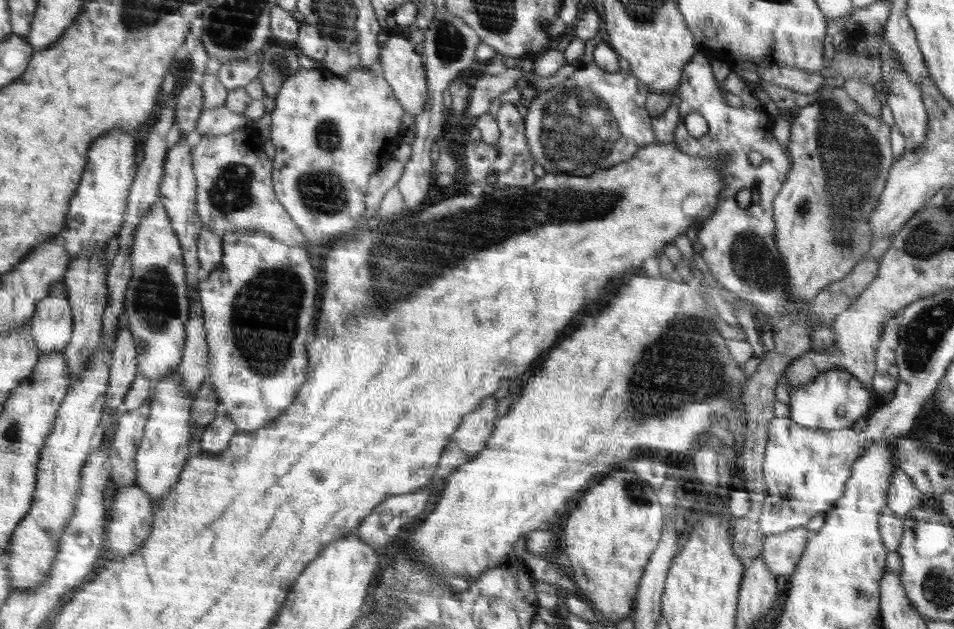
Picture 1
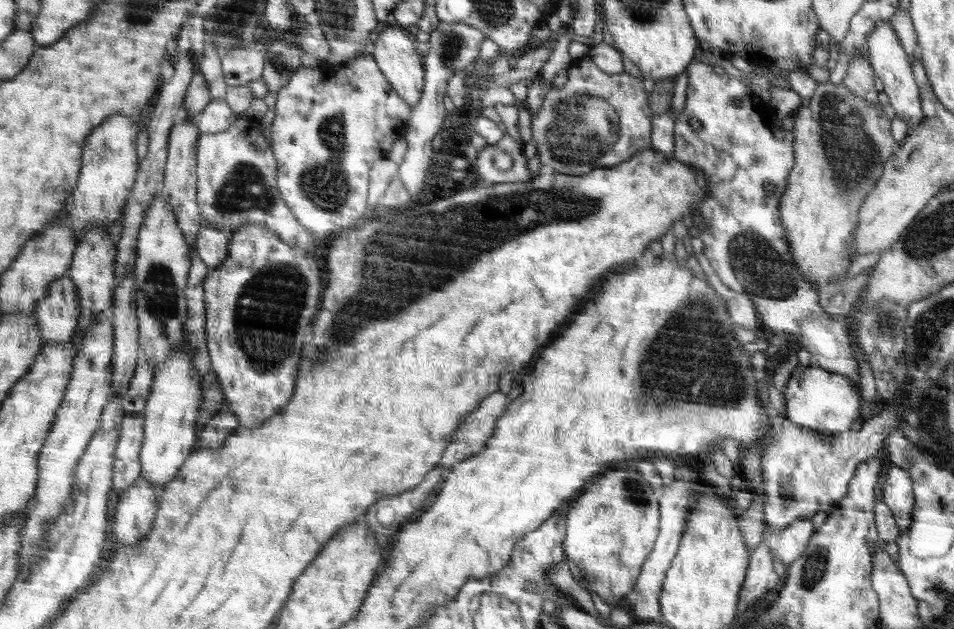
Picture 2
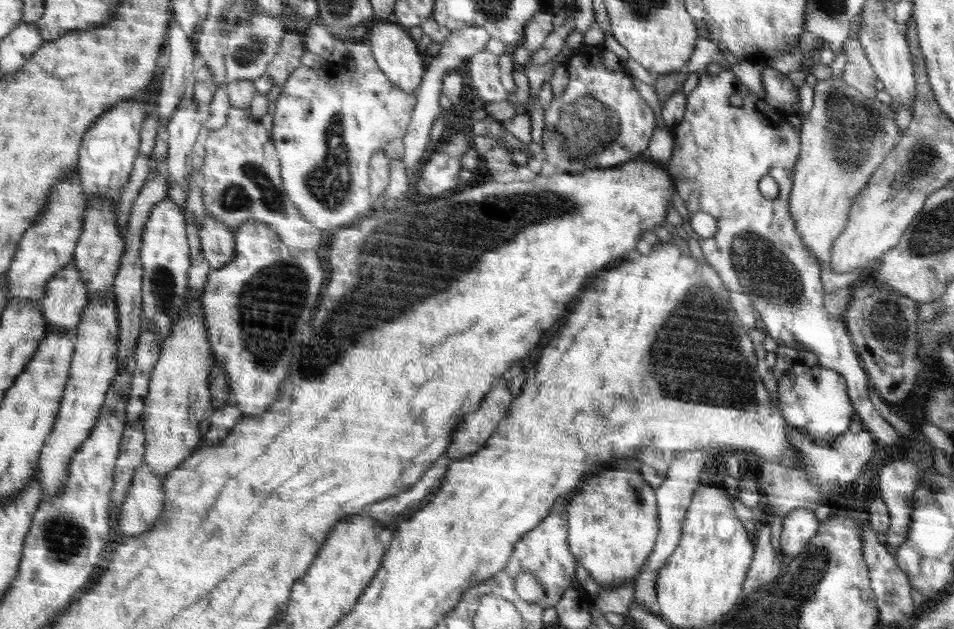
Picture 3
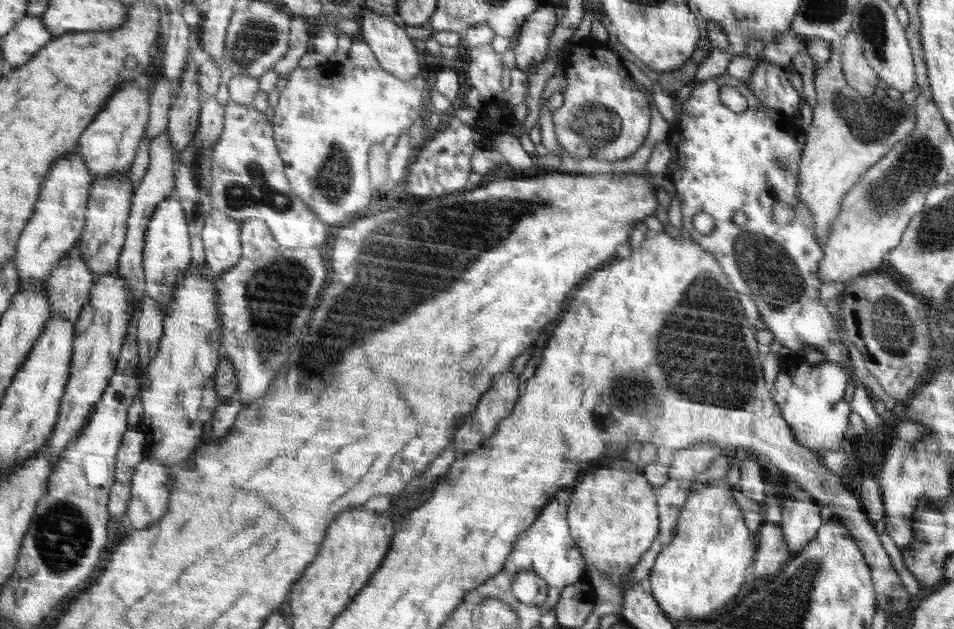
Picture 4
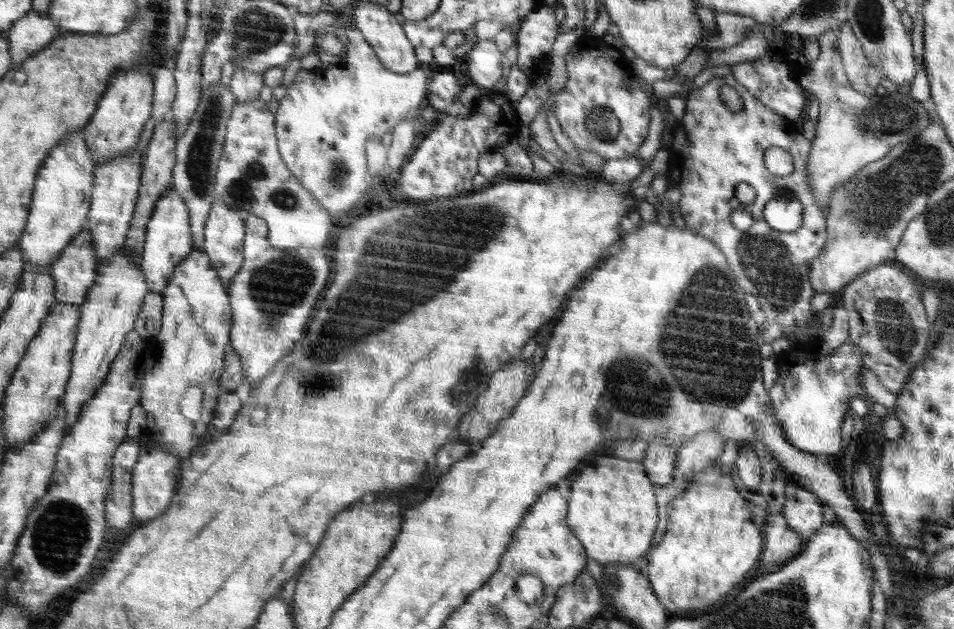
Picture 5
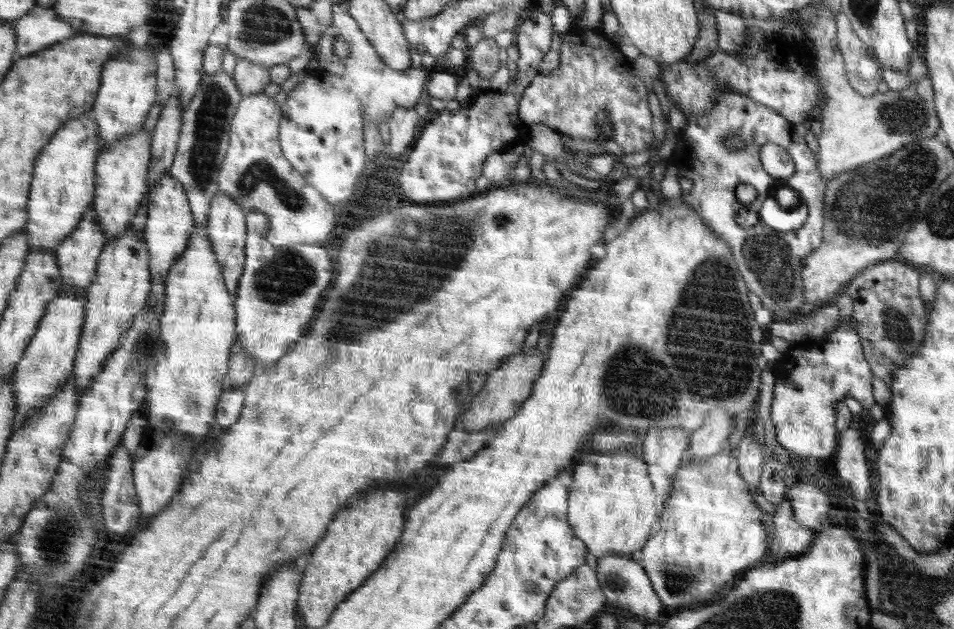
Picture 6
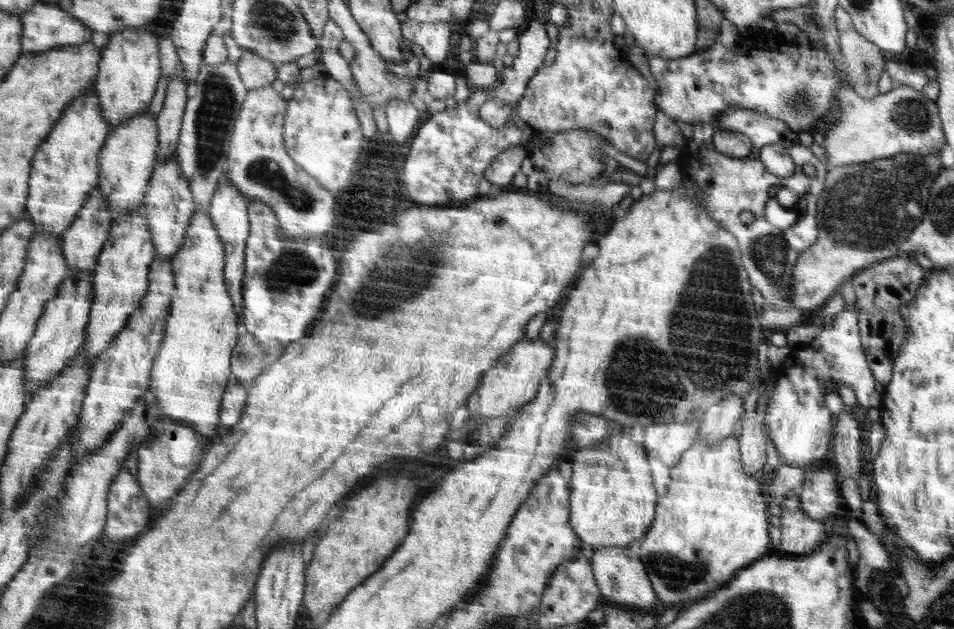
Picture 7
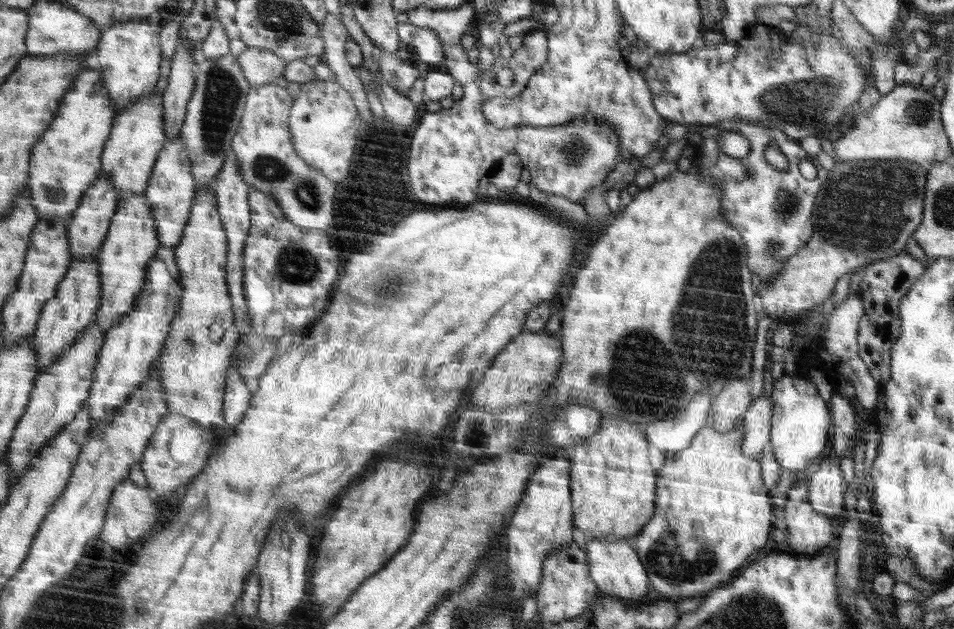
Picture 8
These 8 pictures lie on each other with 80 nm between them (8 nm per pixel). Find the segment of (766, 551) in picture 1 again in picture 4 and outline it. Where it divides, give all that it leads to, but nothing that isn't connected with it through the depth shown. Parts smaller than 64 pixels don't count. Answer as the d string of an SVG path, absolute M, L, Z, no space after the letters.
M798 487L781 505L783 535L791 552L796 554L801 548L808 547L809 542L817 536L817 530L822 526L820 510L812 502L810 494Z

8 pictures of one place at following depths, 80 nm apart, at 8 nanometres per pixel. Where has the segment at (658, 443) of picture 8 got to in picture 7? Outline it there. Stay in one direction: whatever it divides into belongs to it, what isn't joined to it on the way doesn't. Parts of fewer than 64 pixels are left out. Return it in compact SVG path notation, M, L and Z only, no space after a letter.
M704 409L693 414L693 420L684 424L657 423L647 426L644 432L643 446L654 466L654 482L658 482L658 496L666 492L670 482L670 468L675 465L681 454L693 445L699 432L701 415Z

